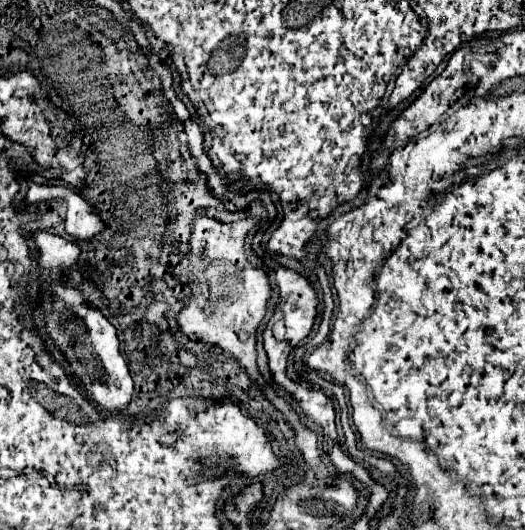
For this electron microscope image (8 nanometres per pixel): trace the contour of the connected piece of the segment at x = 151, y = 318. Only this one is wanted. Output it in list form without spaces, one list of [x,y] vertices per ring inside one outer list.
[[[162,301],[150,303],[146,323],[150,323],[150,325],[160,325],[162,329],[166,329],[166,319],[164,319],[164,311],[166,311],[166,309],[168,309],[168,305],[162,303]]]

